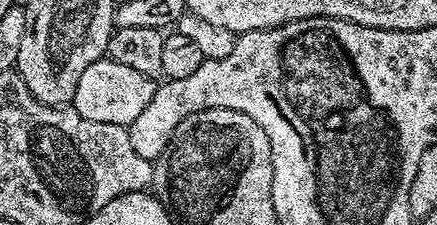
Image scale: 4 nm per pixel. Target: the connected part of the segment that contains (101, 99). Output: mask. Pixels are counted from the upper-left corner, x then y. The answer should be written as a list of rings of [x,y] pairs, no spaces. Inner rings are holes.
[[[106,57],[95,61],[95,65],[87,65],[83,77],[79,77],[79,85],[75,85],[71,107],[87,121],[103,121],[128,127],[135,121],[135,117],[139,117],[139,113],[143,113],[143,109],[147,109],[147,104],[157,89],[158,84],[143,77],[143,73],[135,73],[135,69],[128,65],[119,65],[119,61]]]

